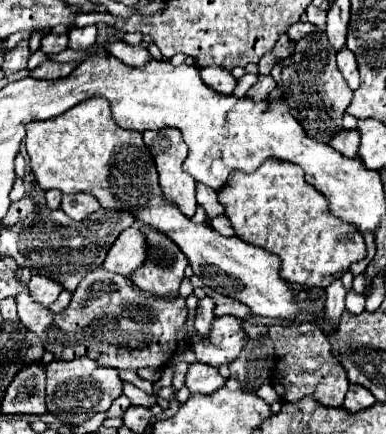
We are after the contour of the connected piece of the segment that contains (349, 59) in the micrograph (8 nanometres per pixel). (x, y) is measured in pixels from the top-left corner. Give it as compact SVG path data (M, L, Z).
M343 47L337 53L337 67L339 67L343 79L347 81L347 85L355 91L359 87L359 71L357 71L357 61L347 47Z

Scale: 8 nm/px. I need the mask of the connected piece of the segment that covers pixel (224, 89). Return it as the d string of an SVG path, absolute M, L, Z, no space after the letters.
M211 65L211 67L201 69L201 79L205 81L207 87L211 87L217 93L223 93L223 95L231 95L235 85L237 85L235 77L219 65Z

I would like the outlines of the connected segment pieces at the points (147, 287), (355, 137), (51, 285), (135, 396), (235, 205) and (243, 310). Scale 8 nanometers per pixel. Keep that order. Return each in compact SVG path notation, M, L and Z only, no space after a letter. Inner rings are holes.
M143 225L141 229L147 235L149 257L145 265L131 275L131 281L139 289L161 297L179 293L179 285L183 281L183 271L187 265L185 255L169 237L165 237L157 229L147 225Z
M343 129L341 133L337 133L337 135L329 141L329 145L331 145L335 151L339 151L341 155L355 159L355 157L359 157L359 131L357 131L357 129L353 129L353 131Z
M33 275L31 281L29 281L29 293L31 293L31 299L43 307L49 307L57 297L59 293L63 291L63 287L47 277L41 277L41 275Z
M123 383L123 395L129 397L129 401L133 405L145 405L145 407L151 407L157 403L157 397L149 397L147 393L143 393L141 389L137 389L133 383Z
M271 157L271 159L263 161L263 165L259 165L259 169L257 169L255 173L231 173L231 181L227 181L227 185L217 191L217 195L219 195L219 201L223 203L223 207L225 207L225 211L227 211L227 219L229 219L229 223L233 225L235 235L237 235L239 239L243 239L243 241L247 241L247 243L253 243L253 245L259 245L259 247L263 247L263 249L267 249L267 251L271 251L271 253L275 253L275 255L281 257L281 273L279 273L279 275L281 275L287 283L299 283L299 285L309 285L309 287L321 287L321 289L325 289L333 279L341 277L345 271L349 271L351 263L361 261L361 259L367 255L367 253L363 253L363 249L365 249L363 237L361 237L359 233L355 233L355 227L351 227L351 225L339 221L335 215L331 215L325 197L323 197L317 189L313 189L309 183L305 183L305 179L303 179L303 169L301 169L299 165L295 165L295 163L289 163L289 161L285 161L285 163L283 163L283 161L275 161L275 159Z
M205 289L207 295L211 295L211 299L215 301L215 317L221 317L221 315L233 315L233 317L241 317L245 319L245 315L249 313L247 305L231 299L231 297L225 297L221 293L215 293L211 289Z

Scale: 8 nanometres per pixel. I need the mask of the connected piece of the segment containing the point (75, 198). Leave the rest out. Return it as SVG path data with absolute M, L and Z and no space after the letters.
M79 193L79 195L63 195L61 209L69 217L73 217L75 221L79 221L79 219L89 217L97 209L101 209L101 205L99 205L99 201L95 201L95 197L87 195L87 193Z

